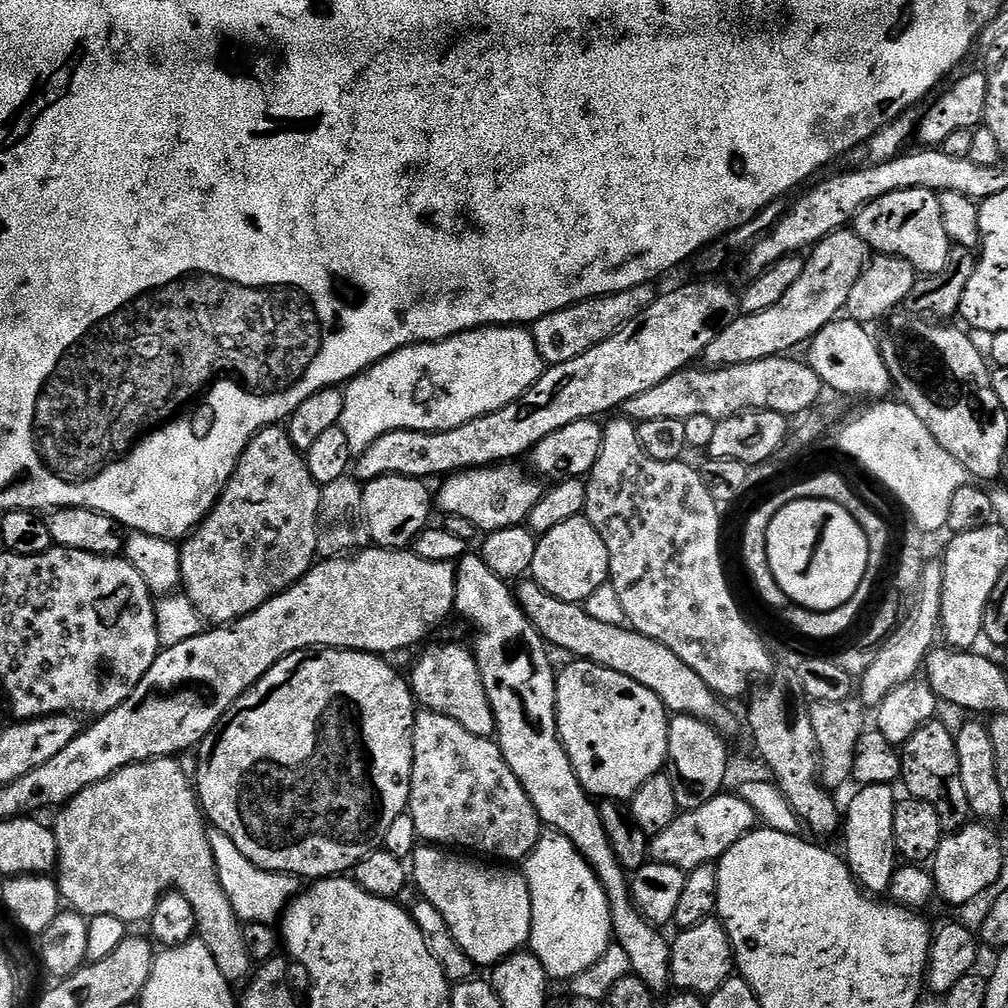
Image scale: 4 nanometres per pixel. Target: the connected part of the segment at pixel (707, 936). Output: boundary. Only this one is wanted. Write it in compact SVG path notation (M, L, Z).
M713 918L698 922L698 926L679 929L675 934L677 936L670 940L672 953L668 959L672 975L671 987L682 992L692 992L701 998L713 996L734 975L732 943L723 922Z

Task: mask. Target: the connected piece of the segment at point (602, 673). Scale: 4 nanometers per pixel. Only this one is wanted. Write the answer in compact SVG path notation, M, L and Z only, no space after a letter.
M577 659L576 668L560 668L558 672L558 683L556 685L556 730L560 733L560 740L564 743L566 754L574 766L576 776L585 792L593 798L631 798L646 782L646 778L654 778L666 764L666 709L654 693L648 692L645 686L632 683L630 678L618 676L614 670L595 667L590 661Z

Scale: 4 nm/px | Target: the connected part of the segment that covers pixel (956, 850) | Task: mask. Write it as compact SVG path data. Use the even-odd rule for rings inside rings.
M969 822L960 832L945 835L934 857L934 879L939 899L948 904L968 904L980 896L1000 876L1004 852L1000 840L984 822Z

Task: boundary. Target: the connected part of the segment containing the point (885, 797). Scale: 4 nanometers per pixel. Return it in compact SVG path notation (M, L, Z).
M891 784L857 787L852 801L848 804L848 812L846 808L842 816L843 859L856 883L869 894L887 893L892 875L896 873L898 867L898 853L894 838L894 814L898 803L896 790Z

